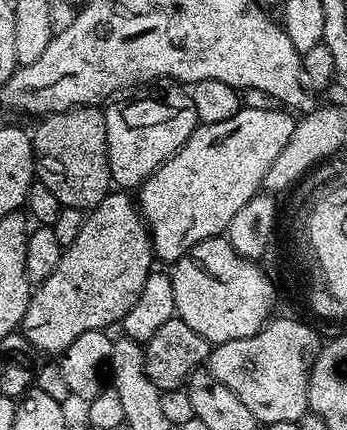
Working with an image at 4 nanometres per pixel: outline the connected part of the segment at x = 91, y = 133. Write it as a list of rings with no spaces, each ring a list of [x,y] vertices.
[[[81,105],[63,113],[52,113],[41,118],[42,121],[32,129],[34,142],[34,171],[37,184],[48,187],[63,207],[89,211],[99,205],[111,192],[110,164],[108,163],[108,139],[106,138],[106,115],[101,108]]]

